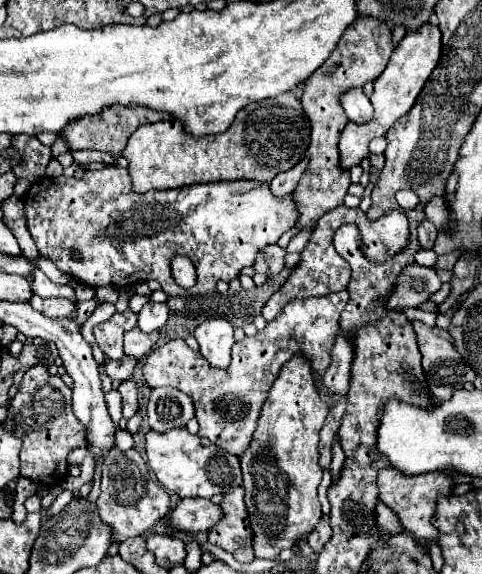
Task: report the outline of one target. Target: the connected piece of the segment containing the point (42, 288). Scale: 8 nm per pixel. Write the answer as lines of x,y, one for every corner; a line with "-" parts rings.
41,271
35,273
35,279
33,279
31,287
33,287
35,295
41,295
41,297
67,297
71,303
77,303
75,289
71,285
55,285

